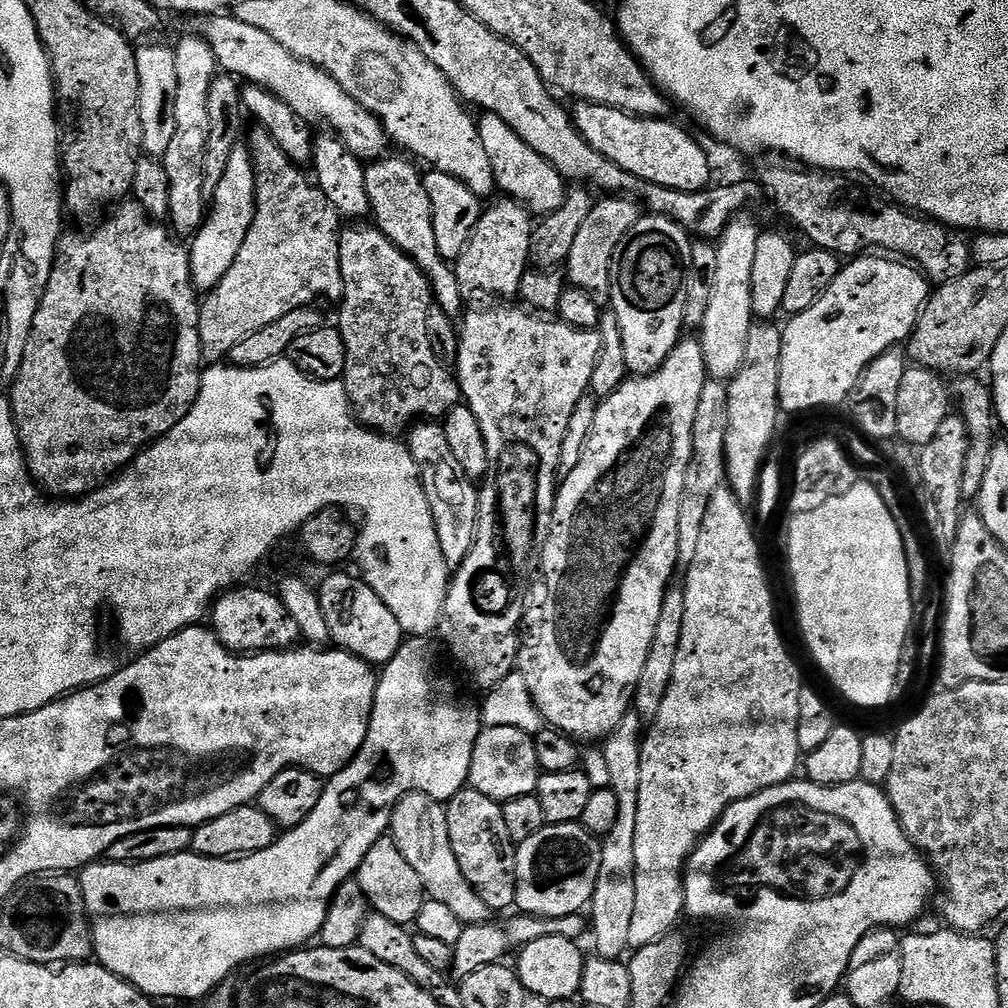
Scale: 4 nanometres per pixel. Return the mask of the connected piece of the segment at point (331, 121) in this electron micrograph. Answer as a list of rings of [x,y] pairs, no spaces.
[[[235,14],[209,16],[201,24],[204,25],[198,28],[199,35],[203,36],[210,50],[214,50],[217,65],[227,75],[274,93],[313,125],[329,124],[335,136],[365,162],[383,157],[389,151],[388,133],[375,114],[367,112],[357,100],[350,98],[350,94],[346,94],[332,76],[290,54],[284,46],[278,46],[270,34],[255,26],[246,26],[246,22],[238,22]]]

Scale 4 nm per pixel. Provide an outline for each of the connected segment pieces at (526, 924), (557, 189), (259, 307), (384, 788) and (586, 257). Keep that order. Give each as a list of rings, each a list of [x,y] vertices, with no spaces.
[[[575,912],[562,918],[544,918],[542,916],[529,916],[527,914],[516,914],[512,920],[512,936],[500,924],[485,922],[482,924],[470,924],[462,930],[462,938],[452,945],[454,950],[454,962],[452,963],[451,975],[457,981],[470,978],[470,974],[482,970],[482,966],[499,964],[505,959],[504,955],[512,948],[512,940],[516,946],[523,946],[530,942],[538,942],[538,938],[570,938],[579,941],[580,935],[587,933],[590,928],[589,921],[581,913]]]
[[[484,112],[478,120],[482,146],[486,146],[486,154],[490,157],[490,166],[494,166],[496,187],[505,197],[519,200],[529,212],[543,218],[558,210],[562,206],[566,195],[566,181],[564,177],[538,154],[538,150],[530,150],[502,118],[492,112]]]
[[[259,126],[253,128],[246,147],[252,153],[256,175],[256,213],[250,234],[246,234],[246,242],[242,242],[242,250],[238,250],[238,258],[234,258],[234,266],[230,266],[230,270],[226,270],[226,278],[222,278],[222,282],[203,297],[200,306],[200,355],[208,362],[223,361],[238,342],[250,338],[250,334],[258,334],[258,330],[270,326],[270,322],[278,322],[278,318],[282,318],[282,314],[290,314],[290,310],[309,307],[315,296],[329,296],[332,302],[336,302],[344,295],[340,265],[340,211],[332,205],[330,198],[326,198],[326,194],[322,194],[309,173],[307,176],[301,165],[292,163],[286,150],[278,147],[278,142],[270,138],[268,131]]]
[[[408,636],[404,645],[398,650],[398,654],[394,654],[394,658],[390,658],[390,662],[383,665],[376,681],[376,701],[372,707],[372,717],[368,723],[364,745],[343,770],[325,783],[322,798],[318,806],[314,806],[310,818],[306,818],[306,822],[302,822],[297,828],[287,829],[276,843],[271,844],[266,850],[230,860],[197,856],[195,852],[189,850],[166,858],[154,858],[150,862],[141,864],[93,862],[87,865],[79,873],[78,879],[84,895],[84,910],[88,913],[92,926],[94,956],[99,964],[118,978],[125,980],[127,984],[134,985],[139,992],[144,992],[147,996],[153,998],[161,996],[164,1000],[197,1000],[200,1002],[218,985],[225,983],[229,979],[228,975],[235,968],[240,968],[243,964],[258,959],[259,956],[272,958],[277,954],[287,954],[293,950],[303,949],[309,942],[315,941],[322,930],[322,922],[326,922],[328,907],[338,886],[342,886],[342,882],[353,879],[356,871],[362,866],[362,858],[370,854],[370,846],[374,846],[374,842],[385,839],[392,823],[392,809],[395,808],[397,802],[411,792],[421,792],[435,800],[447,802],[468,784],[470,754],[474,754],[474,742],[478,742],[478,734],[482,727],[482,712],[477,705],[475,708],[472,704],[464,704],[463,698],[458,693],[452,692],[451,682],[446,677],[440,676],[439,670],[436,669],[436,648],[431,644],[432,642],[427,636]]]
[[[609,195],[597,199],[592,213],[586,218],[586,222],[582,222],[582,227],[574,237],[574,247],[570,250],[566,265],[567,283],[573,288],[586,290],[601,302],[607,301],[612,291],[612,259],[641,215],[641,205],[627,196]]]

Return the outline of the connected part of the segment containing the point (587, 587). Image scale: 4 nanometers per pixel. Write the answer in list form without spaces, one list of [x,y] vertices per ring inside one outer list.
[[[681,339],[674,351],[668,355],[666,362],[649,376],[632,376],[625,380],[614,394],[603,397],[597,403],[594,414],[594,426],[590,430],[590,438],[586,438],[586,446],[582,450],[582,458],[574,470],[570,470],[559,481],[556,494],[556,505],[552,515],[552,529],[548,541],[544,543],[544,551],[540,553],[539,571],[544,572],[544,584],[548,587],[548,597],[541,602],[540,608],[529,607],[524,613],[522,625],[522,643],[516,659],[519,679],[526,682],[526,690],[530,690],[530,698],[540,712],[541,721],[549,728],[565,732],[577,742],[584,740],[603,741],[605,736],[616,729],[618,722],[632,708],[632,699],[636,696],[638,678],[646,667],[646,654],[650,654],[650,642],[654,642],[654,630],[658,630],[658,614],[662,614],[662,602],[670,587],[668,579],[678,565],[678,510],[682,507],[682,490],[686,486],[686,470],[692,457],[694,442],[694,418],[698,414],[698,402],[702,399],[702,390],[710,379],[706,370],[706,362],[699,339]]]

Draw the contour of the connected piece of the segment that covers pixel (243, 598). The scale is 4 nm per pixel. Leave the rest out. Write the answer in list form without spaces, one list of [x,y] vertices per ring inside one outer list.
[[[236,586],[225,591],[211,605],[210,628],[220,640],[220,645],[237,654],[288,650],[299,645],[302,637],[298,622],[294,622],[290,610],[282,606],[279,595],[275,591],[267,592],[264,588],[244,587]]]

